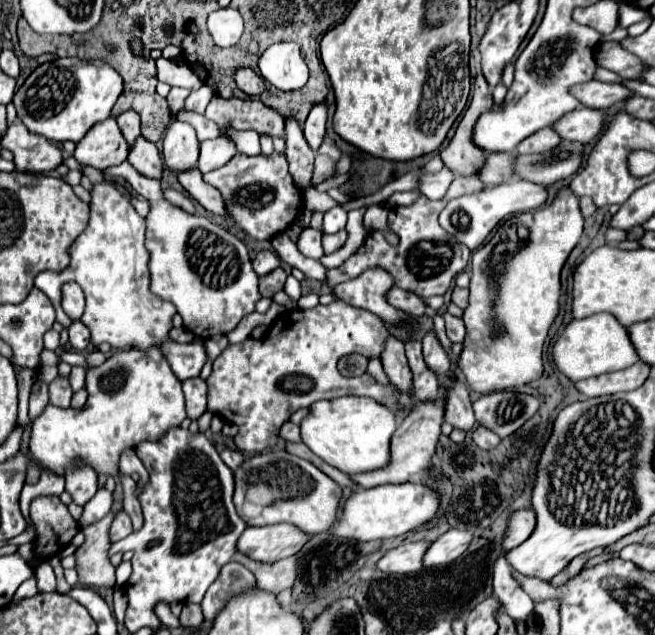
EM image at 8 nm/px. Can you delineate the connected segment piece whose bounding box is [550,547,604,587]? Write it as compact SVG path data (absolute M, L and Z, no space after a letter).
M598 547L598 549L592 549L592 551L588 551L588 553L582 553L582 555L578 555L578 557L574 557L574 561L570 561L570 563L564 567L564 571L560 571L560 575L556 575L554 579L550 579L550 583L552 583L554 587L560 587L562 583L566 583L566 581L572 579L574 575L578 575L580 569L582 569L582 565L584 565L590 557L594 557L594 555L602 553L602 551L604 551L604 549Z

